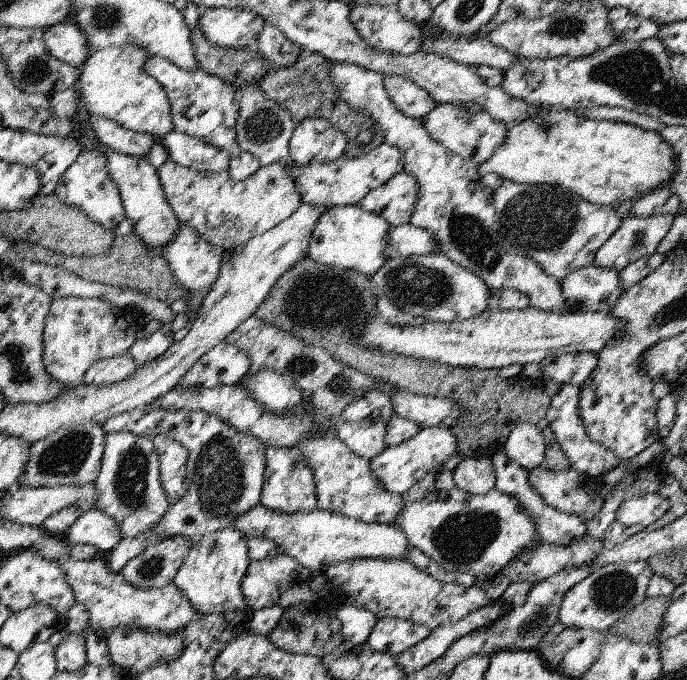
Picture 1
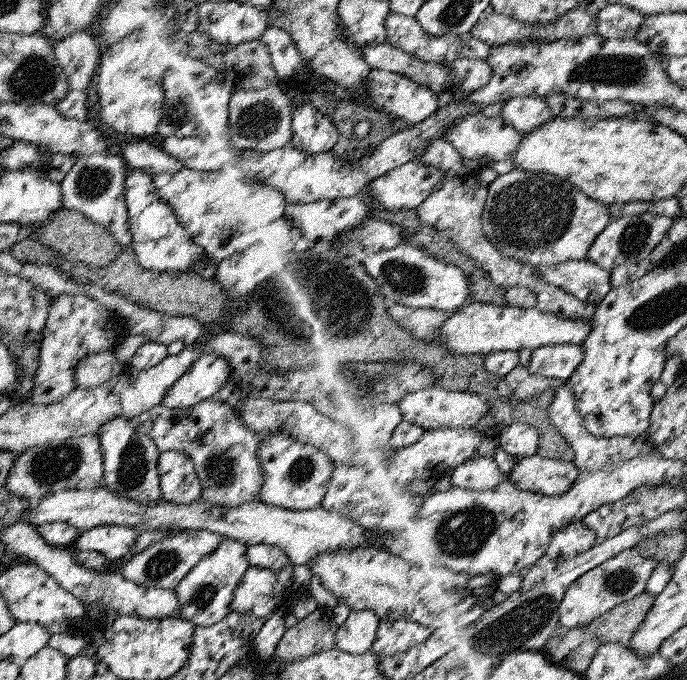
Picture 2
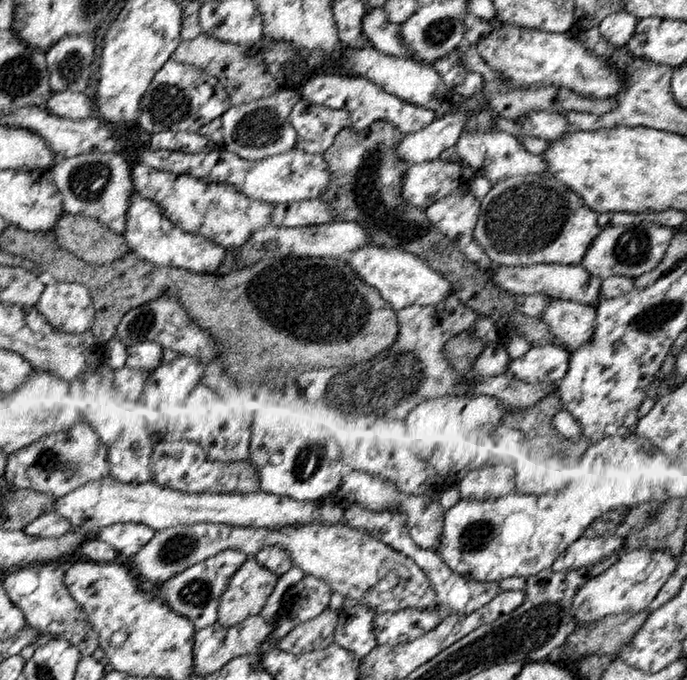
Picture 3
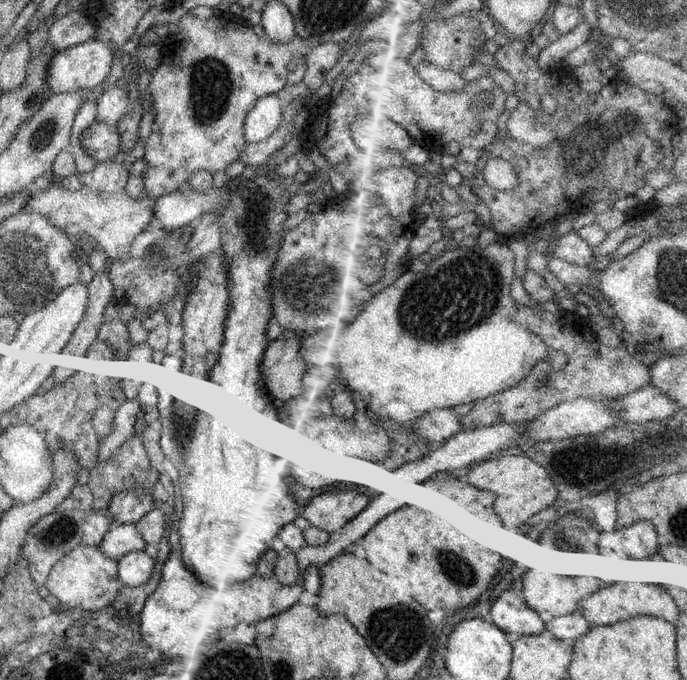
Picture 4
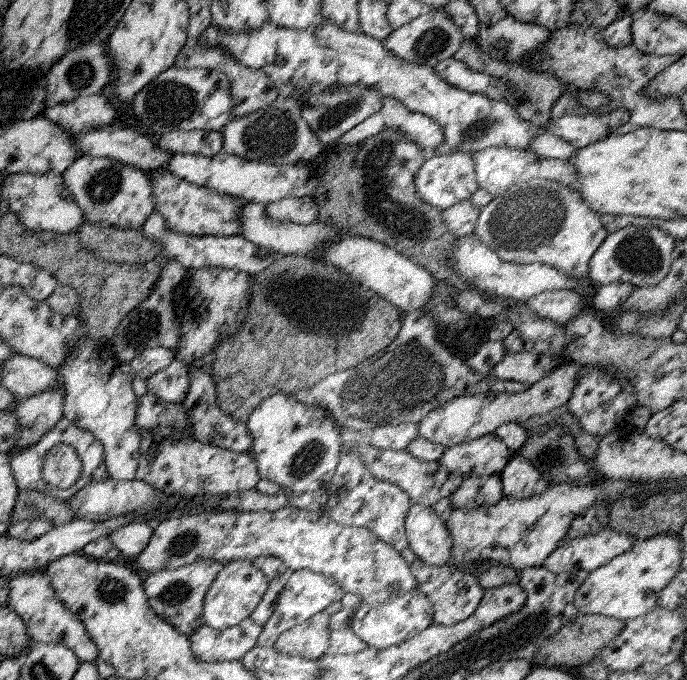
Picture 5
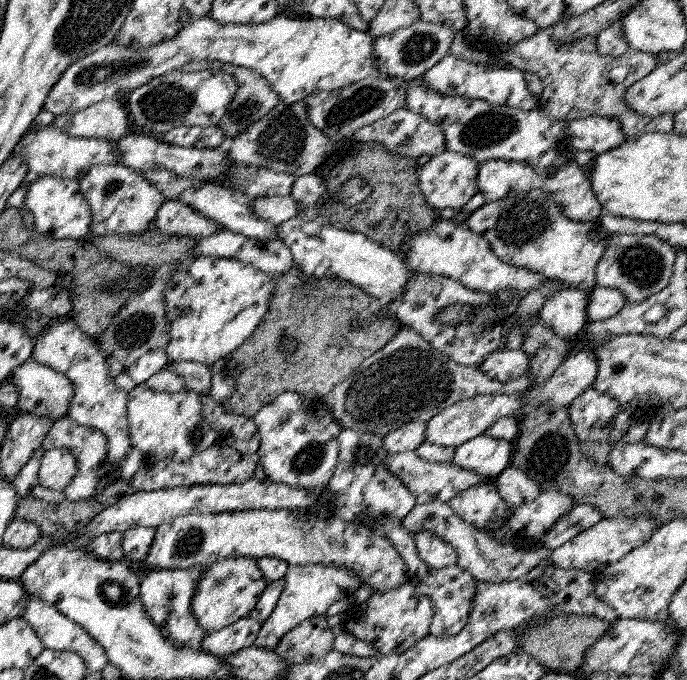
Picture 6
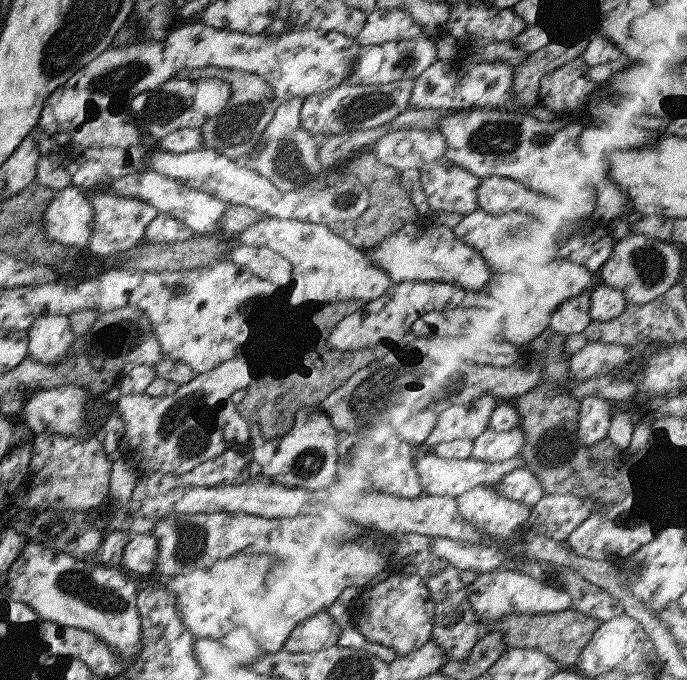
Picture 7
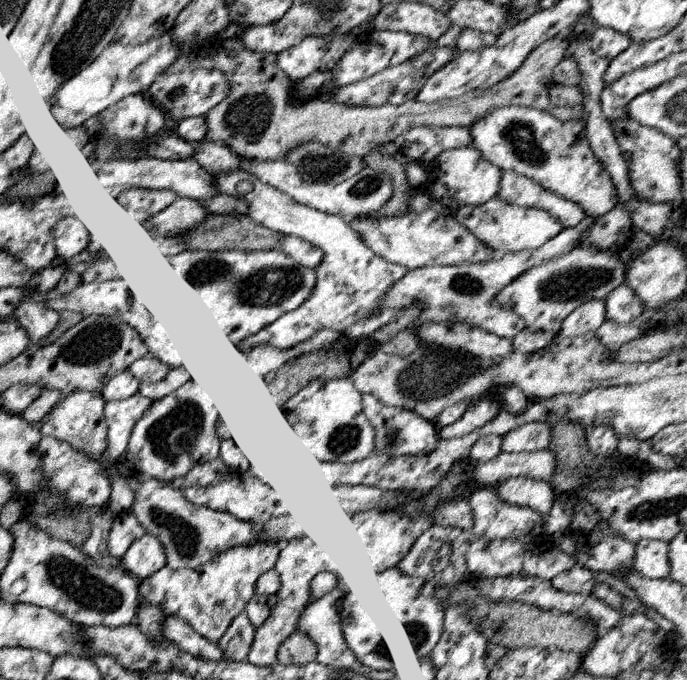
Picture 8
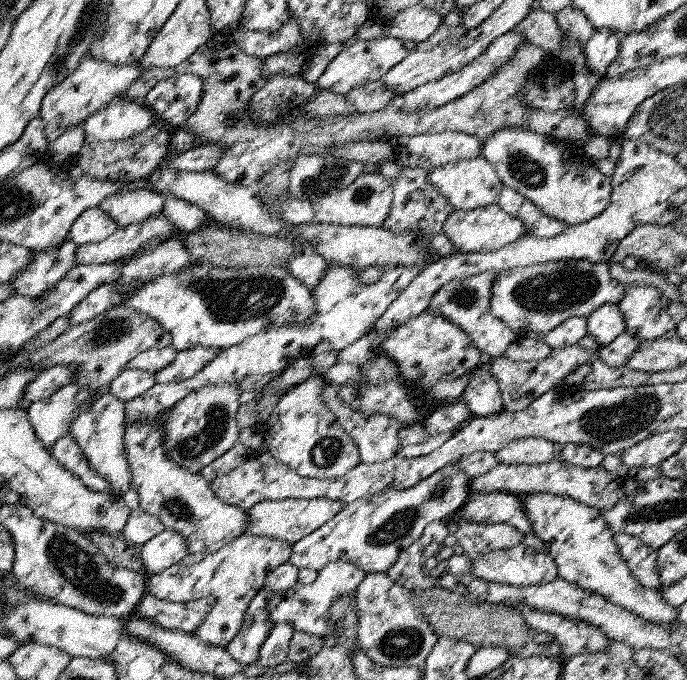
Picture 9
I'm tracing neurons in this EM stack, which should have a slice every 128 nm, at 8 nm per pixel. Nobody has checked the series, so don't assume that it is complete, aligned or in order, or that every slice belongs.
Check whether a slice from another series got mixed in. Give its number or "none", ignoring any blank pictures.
4

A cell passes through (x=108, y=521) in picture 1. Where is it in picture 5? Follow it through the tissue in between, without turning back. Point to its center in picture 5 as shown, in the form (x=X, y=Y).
(x=130, y=540)

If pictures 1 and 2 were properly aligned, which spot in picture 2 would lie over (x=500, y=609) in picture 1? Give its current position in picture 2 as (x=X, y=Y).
(x=497, y=603)

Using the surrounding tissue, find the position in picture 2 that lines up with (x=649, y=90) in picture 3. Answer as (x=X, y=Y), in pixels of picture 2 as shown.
(x=651, y=84)

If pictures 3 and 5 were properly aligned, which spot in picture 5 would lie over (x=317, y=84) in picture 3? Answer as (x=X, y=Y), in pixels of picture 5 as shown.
(x=322, y=84)

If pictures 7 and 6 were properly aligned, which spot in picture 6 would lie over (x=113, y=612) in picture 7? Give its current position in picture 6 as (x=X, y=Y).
(x=117, y=606)

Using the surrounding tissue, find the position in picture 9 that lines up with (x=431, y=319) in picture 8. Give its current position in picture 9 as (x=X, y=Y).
(x=412, y=331)

